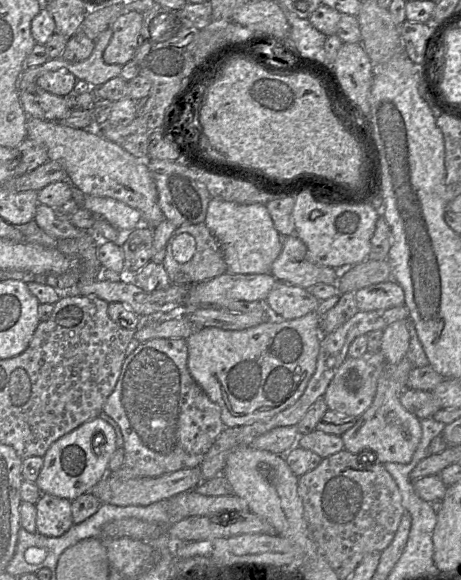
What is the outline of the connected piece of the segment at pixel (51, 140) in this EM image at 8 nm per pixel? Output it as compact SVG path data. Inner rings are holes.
M28 117L27 138L46 147L49 160L64 166L67 180L80 193L108 197L124 203L138 210L142 214L143 224L152 229L165 220L158 206L156 185L148 170L147 160L138 159L105 139L96 128L73 128L57 121Z

